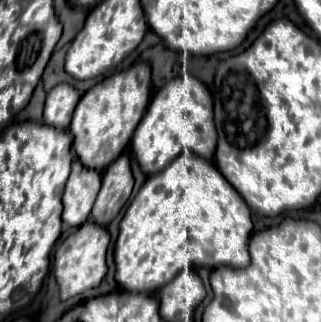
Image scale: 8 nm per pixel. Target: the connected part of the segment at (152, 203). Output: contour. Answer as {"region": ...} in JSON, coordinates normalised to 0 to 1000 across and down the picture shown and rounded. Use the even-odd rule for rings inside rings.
{"region":[[[573,466],[505,534],[474,540],[386,677],[355,770],[361,876],[405,907],[486,907],[567,832],[592,826],[729,826],[779,820],[773,745],[785,727],[785,658],[673,509]]]}

